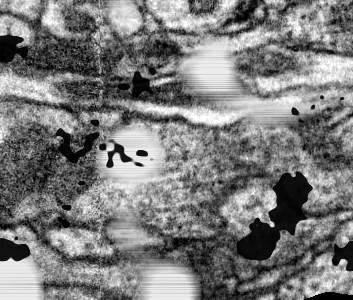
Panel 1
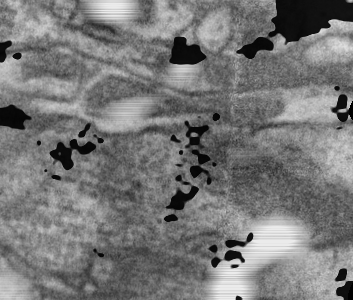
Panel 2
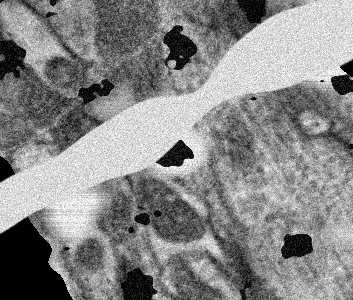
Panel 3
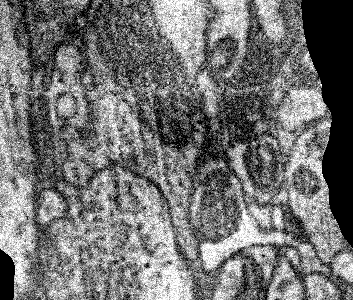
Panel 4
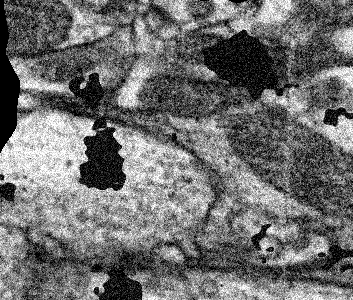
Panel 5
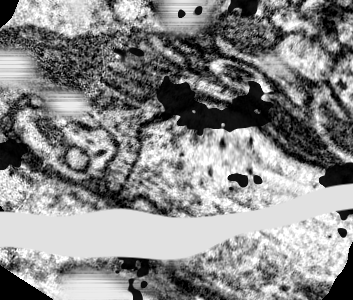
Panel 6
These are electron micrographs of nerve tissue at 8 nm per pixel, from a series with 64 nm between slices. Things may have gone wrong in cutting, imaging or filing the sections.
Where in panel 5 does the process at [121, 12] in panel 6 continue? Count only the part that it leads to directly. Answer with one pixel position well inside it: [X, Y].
[293, 98]

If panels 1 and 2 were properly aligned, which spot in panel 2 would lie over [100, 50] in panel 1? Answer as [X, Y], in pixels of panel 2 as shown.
[235, 66]

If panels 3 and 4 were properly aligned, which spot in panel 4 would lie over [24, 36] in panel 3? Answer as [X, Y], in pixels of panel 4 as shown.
[230, 3]

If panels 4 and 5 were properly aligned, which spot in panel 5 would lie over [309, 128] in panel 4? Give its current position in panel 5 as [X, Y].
[252, 2]

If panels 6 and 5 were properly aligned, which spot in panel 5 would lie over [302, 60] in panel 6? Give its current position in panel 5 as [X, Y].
[122, 44]

